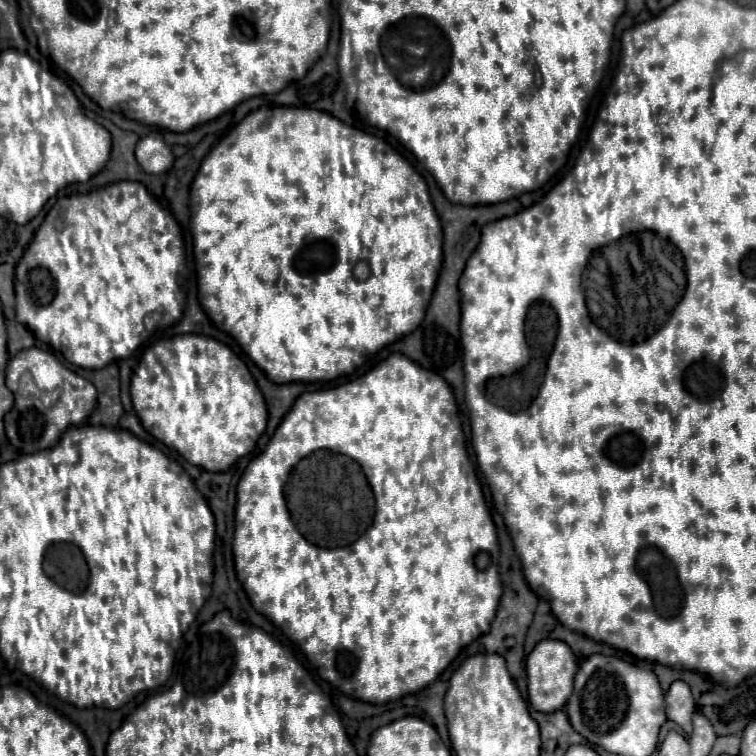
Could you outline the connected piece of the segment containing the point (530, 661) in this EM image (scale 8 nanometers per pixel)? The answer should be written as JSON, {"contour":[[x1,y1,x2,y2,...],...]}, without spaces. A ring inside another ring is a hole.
{"contour":[[541,640,533,652,527,656,527,682,529,682,529,702,539,712,561,710,573,690,573,678,577,672,577,658,571,648,561,640]]}

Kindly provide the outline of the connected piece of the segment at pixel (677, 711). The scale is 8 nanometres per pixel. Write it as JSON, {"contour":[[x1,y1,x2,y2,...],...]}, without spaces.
{"contour":[[675,680,671,688,665,694,665,708,667,708,667,718,677,722,687,734,691,734,691,716,695,712,695,700,691,694,691,688,683,680]]}

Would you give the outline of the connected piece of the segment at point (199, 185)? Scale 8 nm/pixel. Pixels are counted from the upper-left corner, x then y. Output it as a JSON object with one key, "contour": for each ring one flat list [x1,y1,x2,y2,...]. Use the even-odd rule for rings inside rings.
{"contour":[[263,106,249,112,245,120,241,120,224,135,201,162,201,168,191,184,189,200,199,302,217,328,231,334,273,382,283,384,335,380,337,376,349,374,353,368,361,366,367,354,375,354,383,346,403,338,407,332,413,332,423,320,443,260,443,232,425,180,415,172,415,168,411,176,411,170,411,166,381,138,359,128,351,128,327,112,295,106],[361,260,371,268,371,276,367,280,355,280,353,276,353,266]]}

